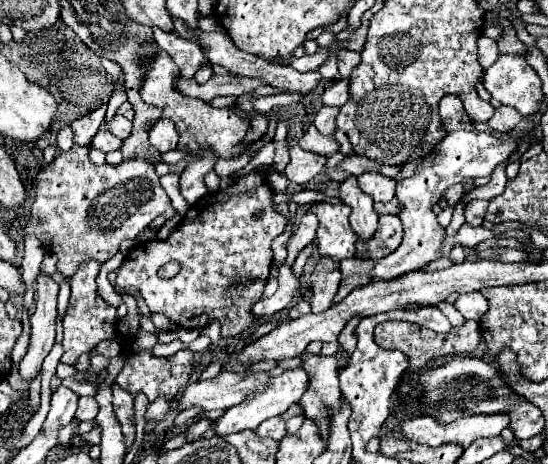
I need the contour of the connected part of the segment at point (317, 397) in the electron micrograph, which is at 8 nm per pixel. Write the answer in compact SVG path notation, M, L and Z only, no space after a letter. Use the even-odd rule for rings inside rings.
M301 353L301 367L309 375L309 391L301 397L299 405L305 411L305 417L309 417L317 429L325 445L329 443L329 423L333 417L333 411L339 411L341 391L339 391L339 377L337 377L337 359L325 357L321 353Z

